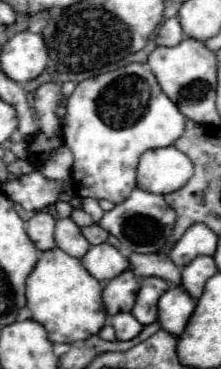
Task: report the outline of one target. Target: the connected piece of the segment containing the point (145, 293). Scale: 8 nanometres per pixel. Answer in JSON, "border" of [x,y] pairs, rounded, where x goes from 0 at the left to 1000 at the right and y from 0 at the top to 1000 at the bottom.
{"border":[[[679,748],[679,753],[643,753],[633,764],[633,786],[615,802],[615,824],[597,835],[597,851],[615,856],[615,867],[633,878],[688,878],[706,867],[706,824],[715,808],[769,786],[778,770],[760,759]]]}

